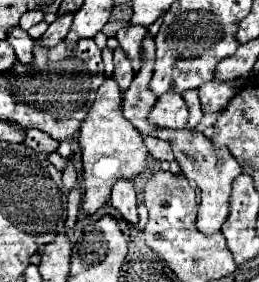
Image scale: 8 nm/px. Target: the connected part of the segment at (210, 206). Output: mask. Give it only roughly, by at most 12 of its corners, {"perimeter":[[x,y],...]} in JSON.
{"perimeter":[[158,128],[200,190],[196,228],[216,234],[242,172],[204,134]]}

